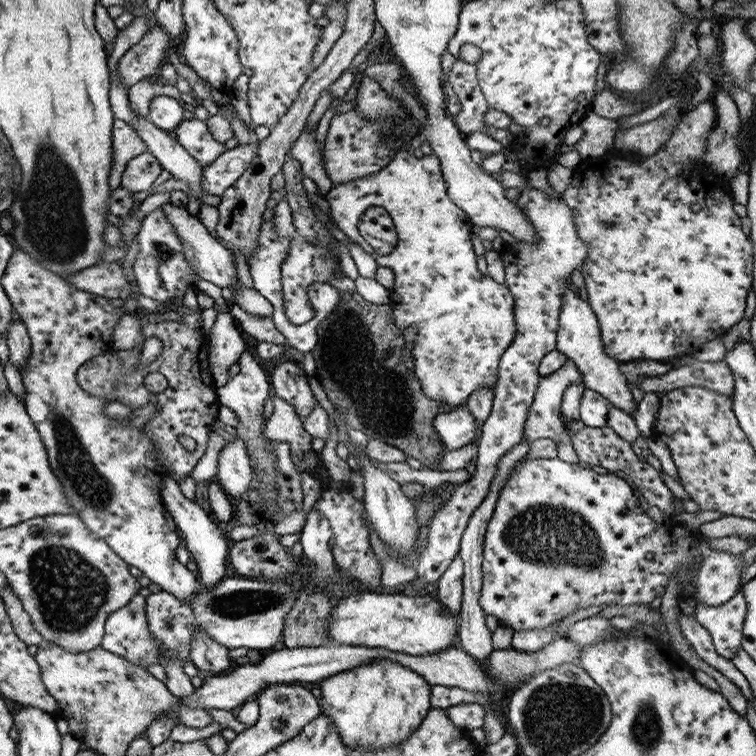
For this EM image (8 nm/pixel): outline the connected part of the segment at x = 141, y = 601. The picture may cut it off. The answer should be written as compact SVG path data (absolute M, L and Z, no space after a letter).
M135 594L121 608L111 612L105 620L103 635L100 642L100 648L111 652L111 654L117 654L121 656L123 660L135 666L143 667L150 664L159 663L159 649L157 649L155 639L149 635L147 631L147 619L145 619L145 598L139 594Z

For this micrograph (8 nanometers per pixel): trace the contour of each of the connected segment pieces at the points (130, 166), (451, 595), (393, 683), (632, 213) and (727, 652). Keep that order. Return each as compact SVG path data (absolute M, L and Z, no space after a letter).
M148 151L137 154L125 163L120 185L131 193L141 192L163 178L160 164Z
M458 554L436 582L439 605L449 610L451 615L458 615L463 597L462 560Z
M387 659L351 668L319 683L320 714L324 714L347 748L387 748L405 741L430 709L430 684L409 669Z
M701 102L693 110L683 109L669 140L663 144L661 150L647 155L642 161L638 161L640 156L612 150L602 156L586 158L579 162L572 172L569 186L560 194L571 211L579 240L587 246L587 257L582 261L579 272L583 276L588 305L593 314L596 314L603 352L617 363L643 359L666 362L676 357L691 355L699 350L704 342L725 334L728 328L742 319L745 312L745 298L752 286L753 244L741 231L740 218L733 211L734 201L730 197L727 181L711 172L704 159L705 143L713 131L716 118L716 110L711 103Z
M741 591L720 606L704 607L695 602L693 618L707 629L715 653L731 660L742 639L742 624L746 614L745 598Z

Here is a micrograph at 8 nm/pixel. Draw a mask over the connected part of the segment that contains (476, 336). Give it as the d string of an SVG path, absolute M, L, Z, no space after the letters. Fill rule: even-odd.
M409 153L400 154L390 160L383 171L379 171L377 175L367 175L367 177L361 177L347 183L340 183L339 185L333 185L329 192L323 196L328 202L330 213L328 214L332 220L337 224L337 228L349 238L353 244L359 244L359 247L363 252L367 252L375 260L378 266L386 266L393 271L394 281L389 288L389 306L392 310L393 324L400 329L414 328L416 339L414 341L414 347L412 348L412 357L414 360L413 370L415 376L418 378L421 390L426 397L435 399L440 402L440 405L445 406L445 409L458 407L459 405L465 404L467 397L473 393L473 390L479 390L481 386L487 386L491 392L495 388L497 371L498 371L498 360L501 354L511 340L513 340L515 330L515 323L513 322L513 299L508 288L504 284L497 284L490 276L483 277L477 268L475 267L475 254L471 245L470 225L471 222L467 219L467 215L448 197L445 191L445 186L442 180L441 170L439 168L439 161L435 157L435 154L431 155L413 155ZM369 207L381 207L387 211L392 223L394 224L394 230L397 235L397 244L395 249L391 250L389 254L385 256L379 256L375 250L372 250L368 246L363 238L357 232L357 222L359 222L359 216L365 212Z

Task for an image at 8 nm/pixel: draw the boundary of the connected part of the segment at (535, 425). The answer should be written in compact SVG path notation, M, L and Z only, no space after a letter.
M567 359L564 364L555 372L540 376L535 390L535 395L531 406L529 407L522 438L526 442L531 442L537 439L551 439L556 442L557 454L555 456L563 462L569 464L579 464L577 455L574 453L571 437L568 437L568 423L562 418L560 413L560 402L563 391L575 382L582 382L581 373L578 372L577 367L572 360Z

